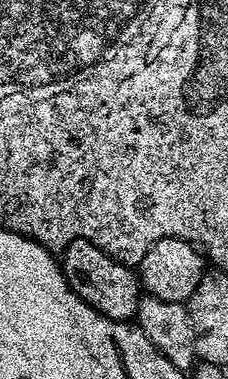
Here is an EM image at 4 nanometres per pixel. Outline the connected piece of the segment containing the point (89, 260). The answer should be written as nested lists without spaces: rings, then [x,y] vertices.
[[[76,239],[60,253],[62,274],[68,279],[72,291],[80,295],[100,315],[113,321],[130,321],[137,314],[138,303],[144,296],[140,278],[131,266],[110,257],[100,247],[84,239]]]

